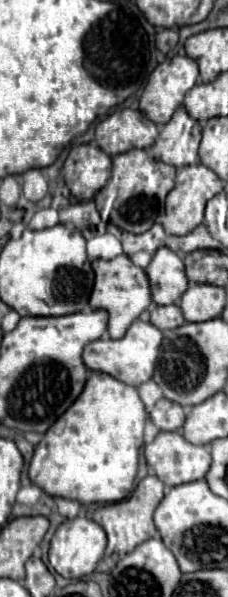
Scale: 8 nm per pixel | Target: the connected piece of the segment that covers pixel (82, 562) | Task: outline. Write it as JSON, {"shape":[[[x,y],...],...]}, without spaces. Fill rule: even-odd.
{"shape":[[[80,516],[72,520],[64,520],[56,528],[50,540],[50,564],[64,578],[72,578],[72,580],[86,578],[94,572],[96,564],[102,560],[104,548],[106,548],[106,532],[98,524],[94,524],[94,520]]]}

